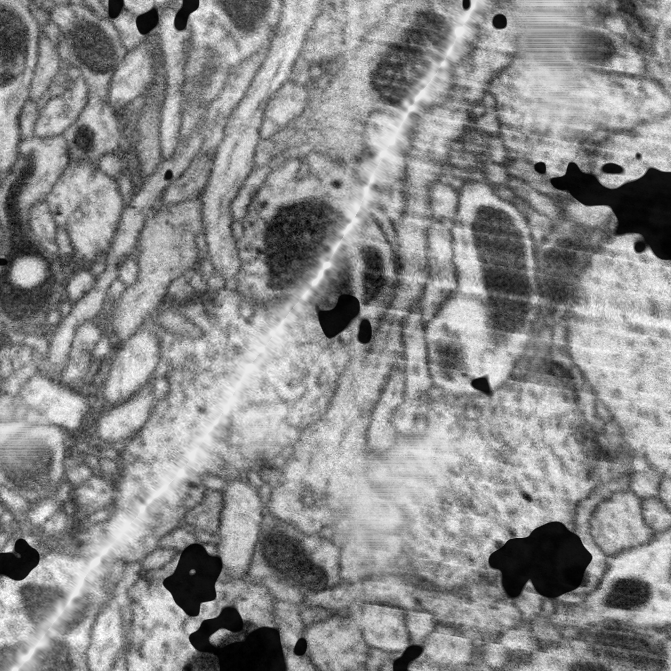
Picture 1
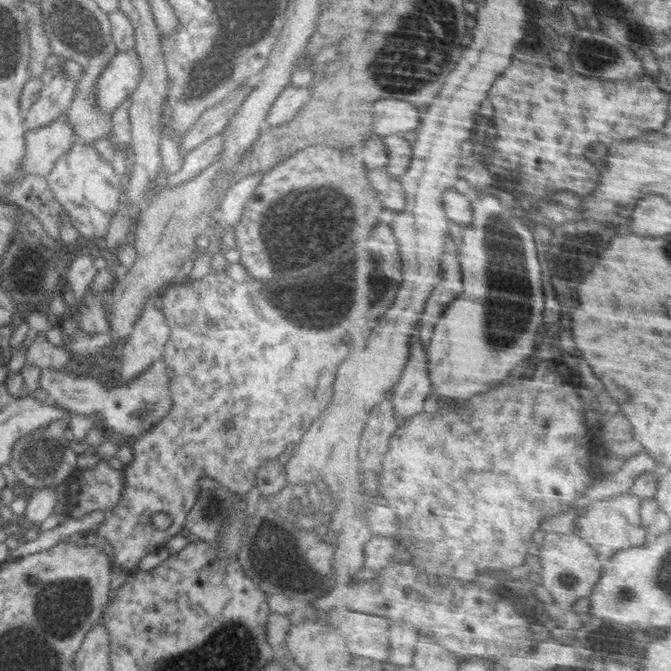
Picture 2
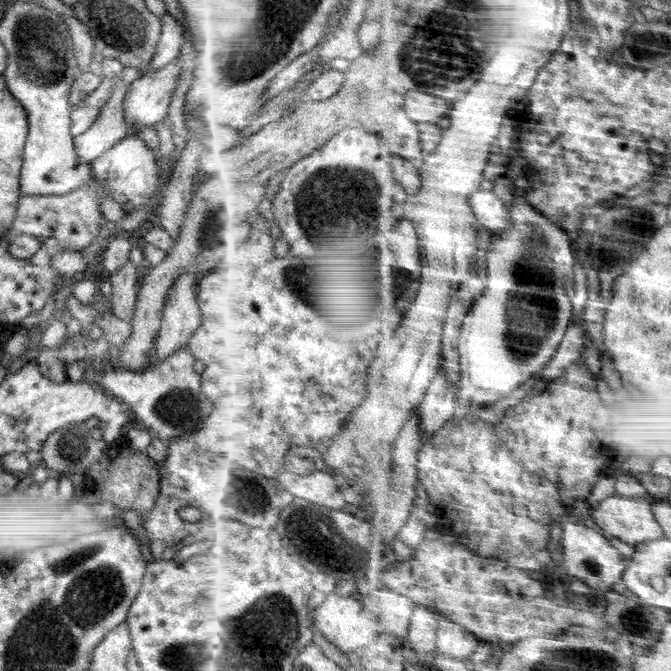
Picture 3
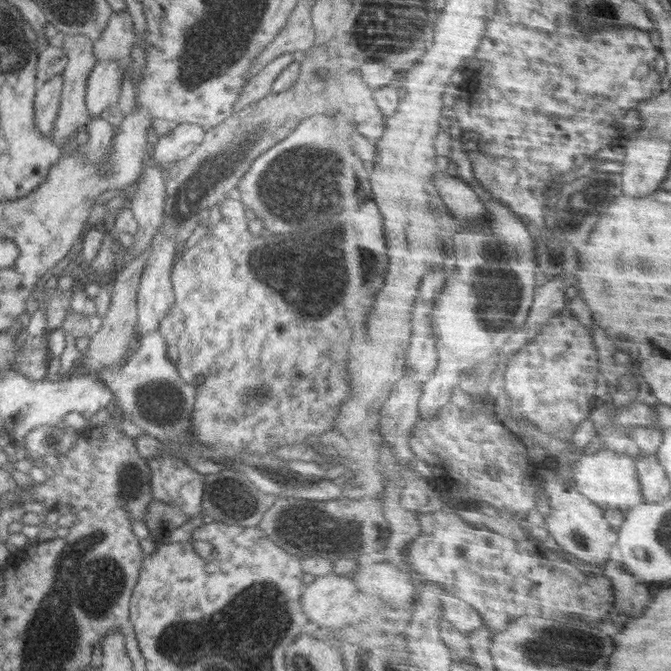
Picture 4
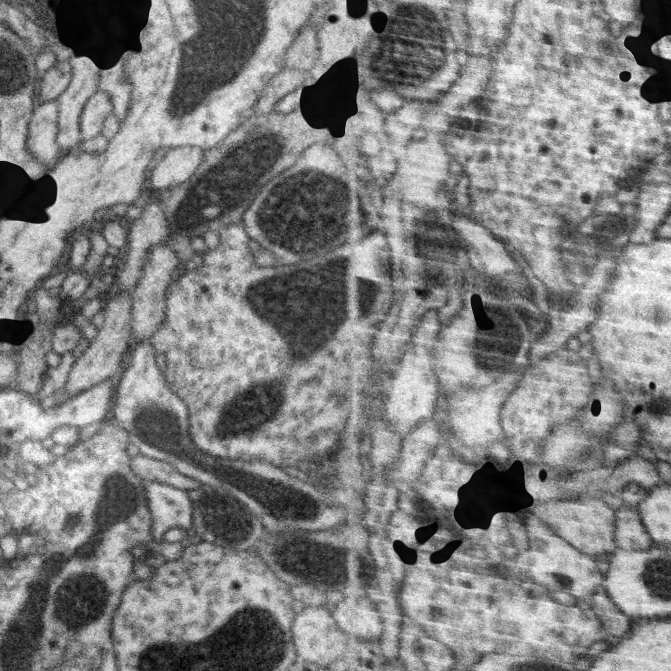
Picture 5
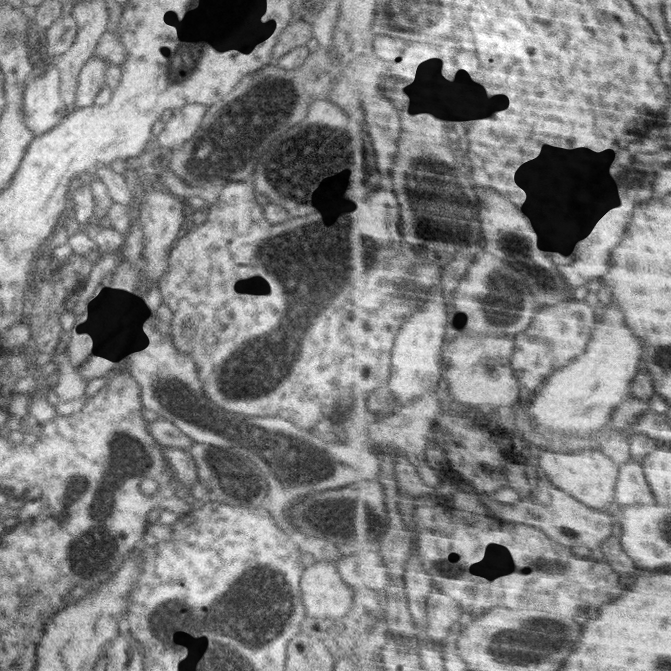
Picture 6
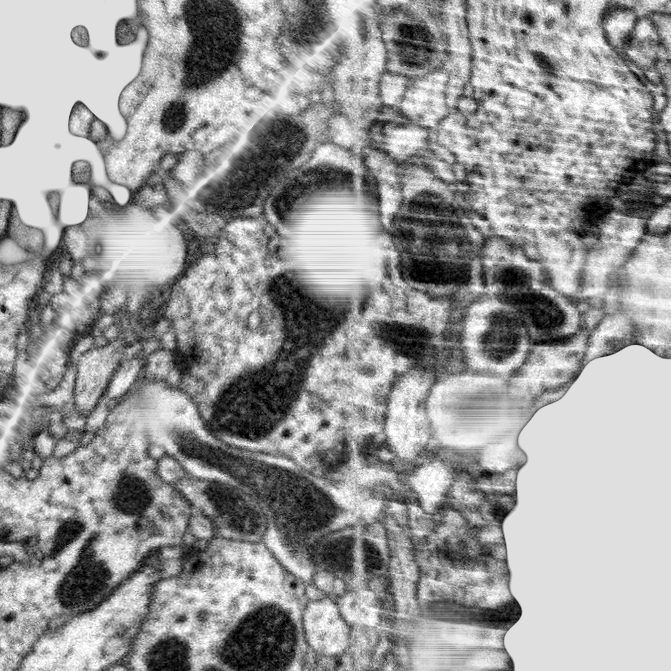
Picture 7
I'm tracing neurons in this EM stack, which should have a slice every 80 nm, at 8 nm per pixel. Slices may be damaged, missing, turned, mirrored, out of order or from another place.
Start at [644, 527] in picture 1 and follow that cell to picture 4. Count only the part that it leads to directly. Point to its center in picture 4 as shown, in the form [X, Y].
[615, 481]

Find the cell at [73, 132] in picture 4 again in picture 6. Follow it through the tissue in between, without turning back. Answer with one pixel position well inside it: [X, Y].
[91, 15]

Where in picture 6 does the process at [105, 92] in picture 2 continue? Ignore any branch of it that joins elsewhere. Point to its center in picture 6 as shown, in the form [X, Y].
[92, 78]

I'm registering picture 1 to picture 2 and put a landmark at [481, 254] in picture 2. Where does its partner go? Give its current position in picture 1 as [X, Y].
[474, 252]

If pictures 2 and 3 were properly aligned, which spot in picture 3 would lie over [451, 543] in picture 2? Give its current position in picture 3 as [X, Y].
[480, 531]

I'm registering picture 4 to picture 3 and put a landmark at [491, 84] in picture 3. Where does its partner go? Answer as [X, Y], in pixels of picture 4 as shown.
[437, 53]

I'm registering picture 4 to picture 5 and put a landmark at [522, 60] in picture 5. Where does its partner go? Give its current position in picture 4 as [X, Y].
[507, 20]

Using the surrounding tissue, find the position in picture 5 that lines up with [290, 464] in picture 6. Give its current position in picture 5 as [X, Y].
[283, 507]

